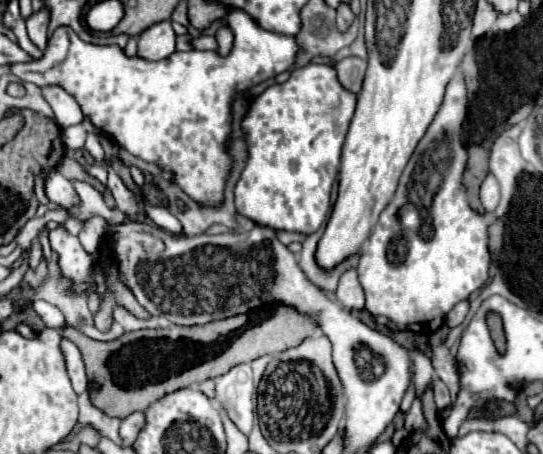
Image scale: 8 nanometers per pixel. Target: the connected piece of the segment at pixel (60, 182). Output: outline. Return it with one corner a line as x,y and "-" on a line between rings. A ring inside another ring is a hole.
50,170
46,176
46,196
66,210
80,206
80,196
76,194
72,182
66,180
58,170

